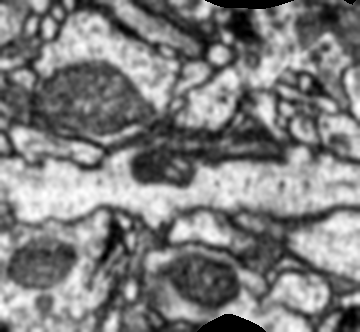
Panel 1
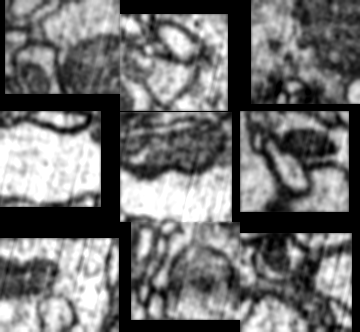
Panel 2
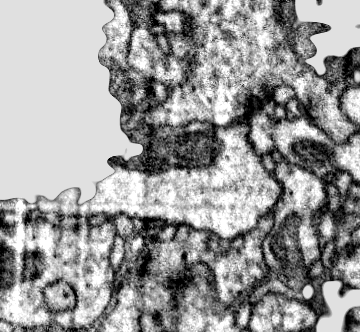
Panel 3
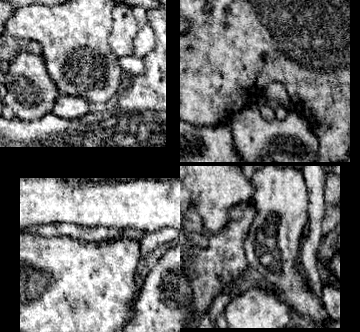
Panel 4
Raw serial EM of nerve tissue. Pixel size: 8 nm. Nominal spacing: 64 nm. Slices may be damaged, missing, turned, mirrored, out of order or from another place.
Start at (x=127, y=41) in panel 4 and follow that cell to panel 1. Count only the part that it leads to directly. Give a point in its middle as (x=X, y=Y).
(x=196, y=72)

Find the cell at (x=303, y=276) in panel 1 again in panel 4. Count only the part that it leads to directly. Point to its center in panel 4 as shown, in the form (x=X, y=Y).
(x=258, y=315)

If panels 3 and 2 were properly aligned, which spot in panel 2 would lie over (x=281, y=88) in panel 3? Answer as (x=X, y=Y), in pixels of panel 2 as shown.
(x=292, y=81)

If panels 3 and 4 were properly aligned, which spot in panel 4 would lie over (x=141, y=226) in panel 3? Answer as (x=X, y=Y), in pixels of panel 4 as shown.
(x=161, y=237)

